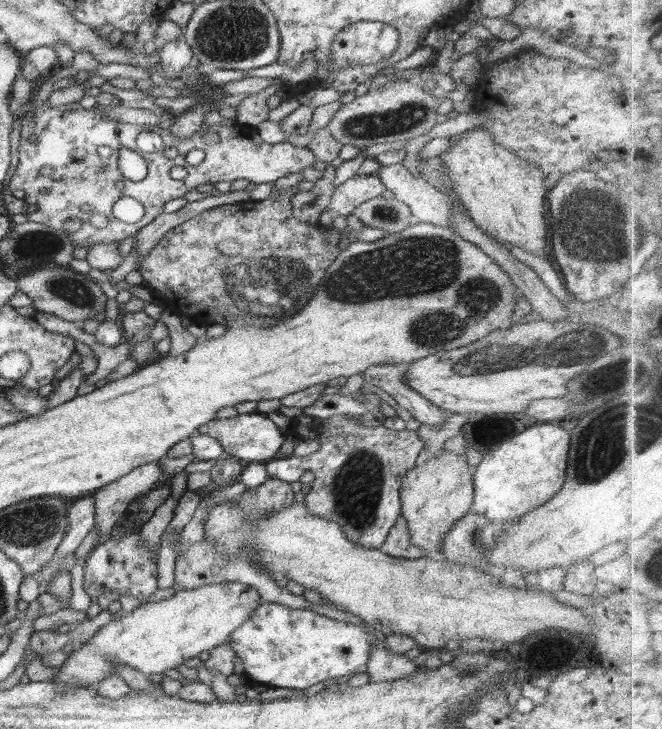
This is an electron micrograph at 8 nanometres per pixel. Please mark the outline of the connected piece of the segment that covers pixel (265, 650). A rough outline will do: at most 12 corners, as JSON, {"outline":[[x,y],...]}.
{"outline":[[262,602],[227,641],[248,681],[367,672],[362,625]]}

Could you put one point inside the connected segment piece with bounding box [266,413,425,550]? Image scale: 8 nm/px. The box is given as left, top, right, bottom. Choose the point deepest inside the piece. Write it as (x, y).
(359, 470)

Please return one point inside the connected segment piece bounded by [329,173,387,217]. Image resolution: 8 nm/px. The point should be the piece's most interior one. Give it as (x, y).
(348, 195)

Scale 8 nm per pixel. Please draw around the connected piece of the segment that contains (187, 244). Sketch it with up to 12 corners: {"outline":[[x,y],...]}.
{"outline":[[302,180],[205,210],[141,260],[192,323],[270,327],[342,251],[298,220]]}

